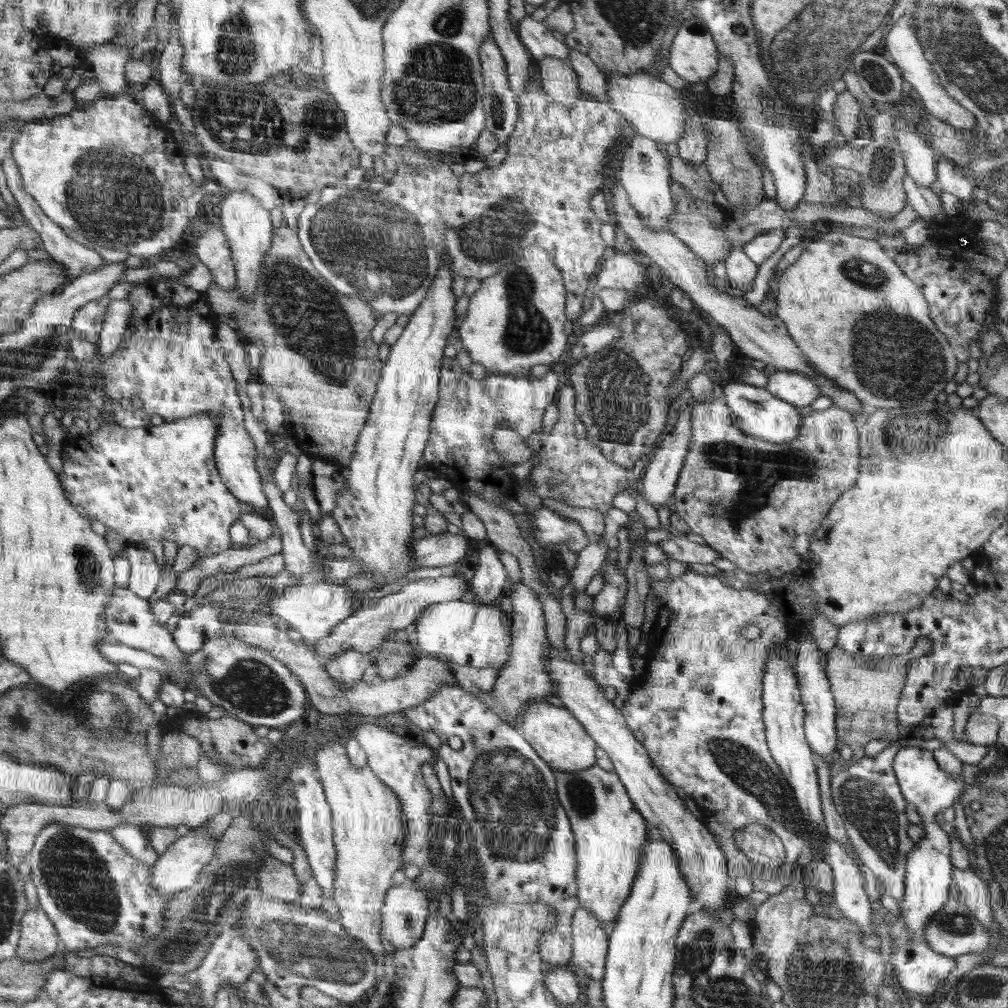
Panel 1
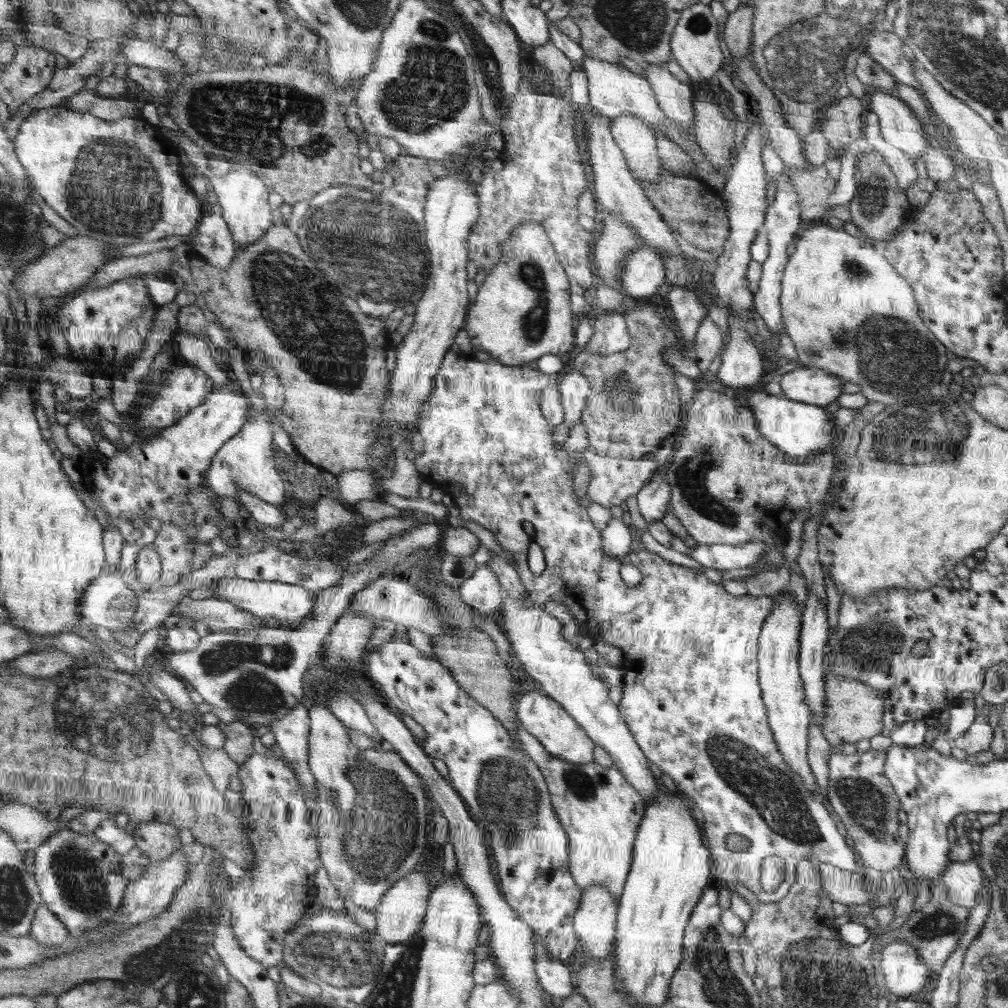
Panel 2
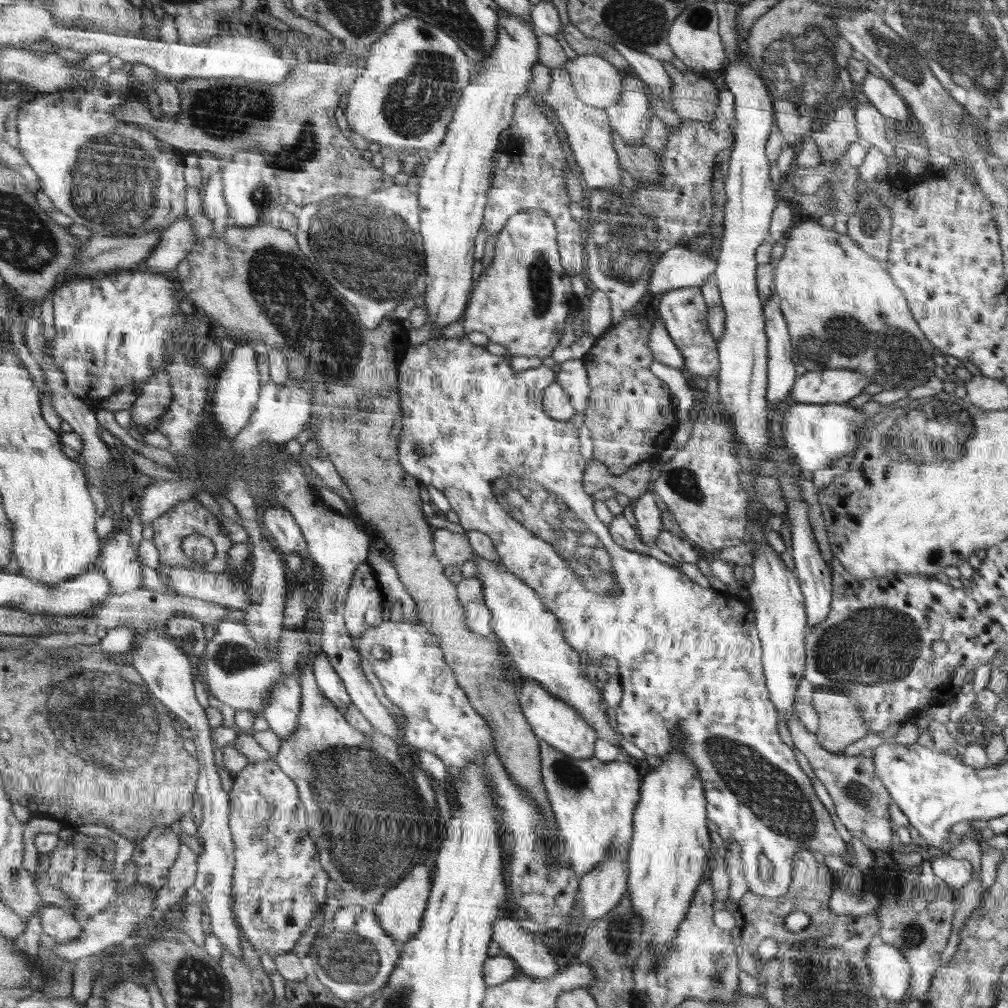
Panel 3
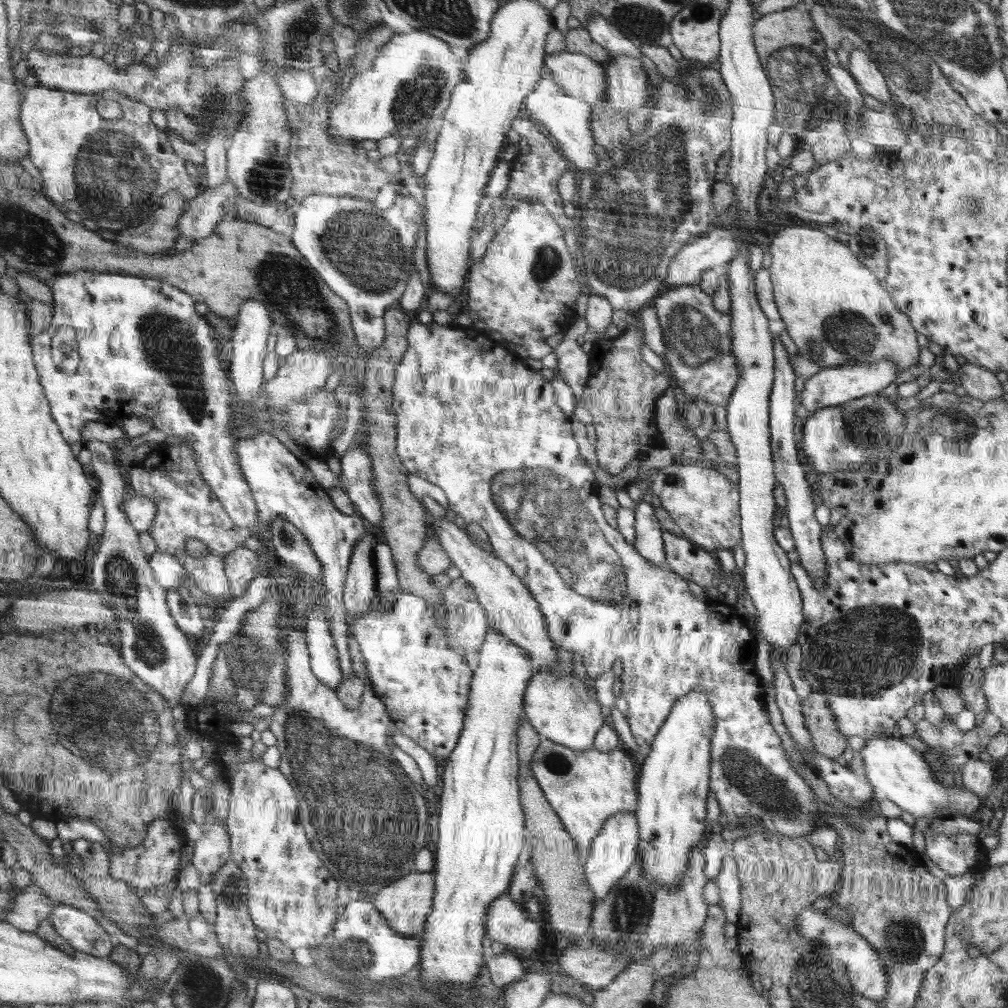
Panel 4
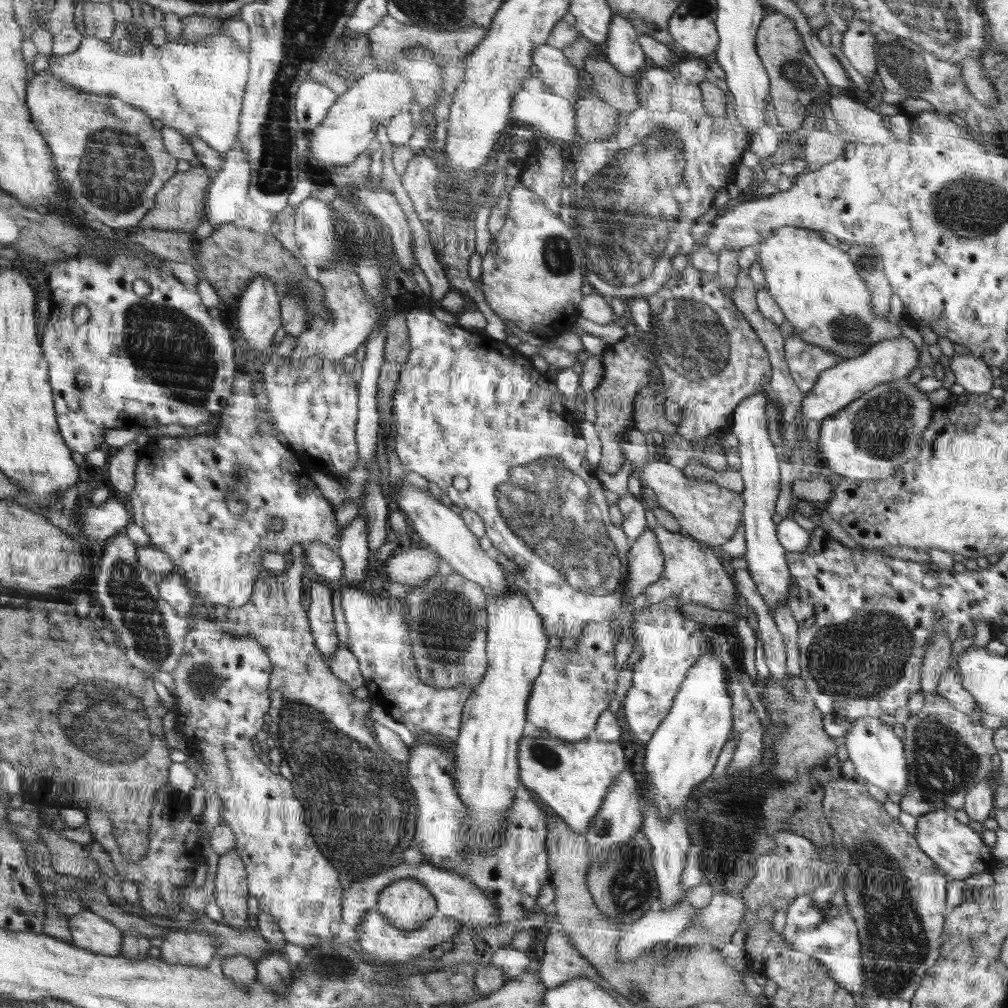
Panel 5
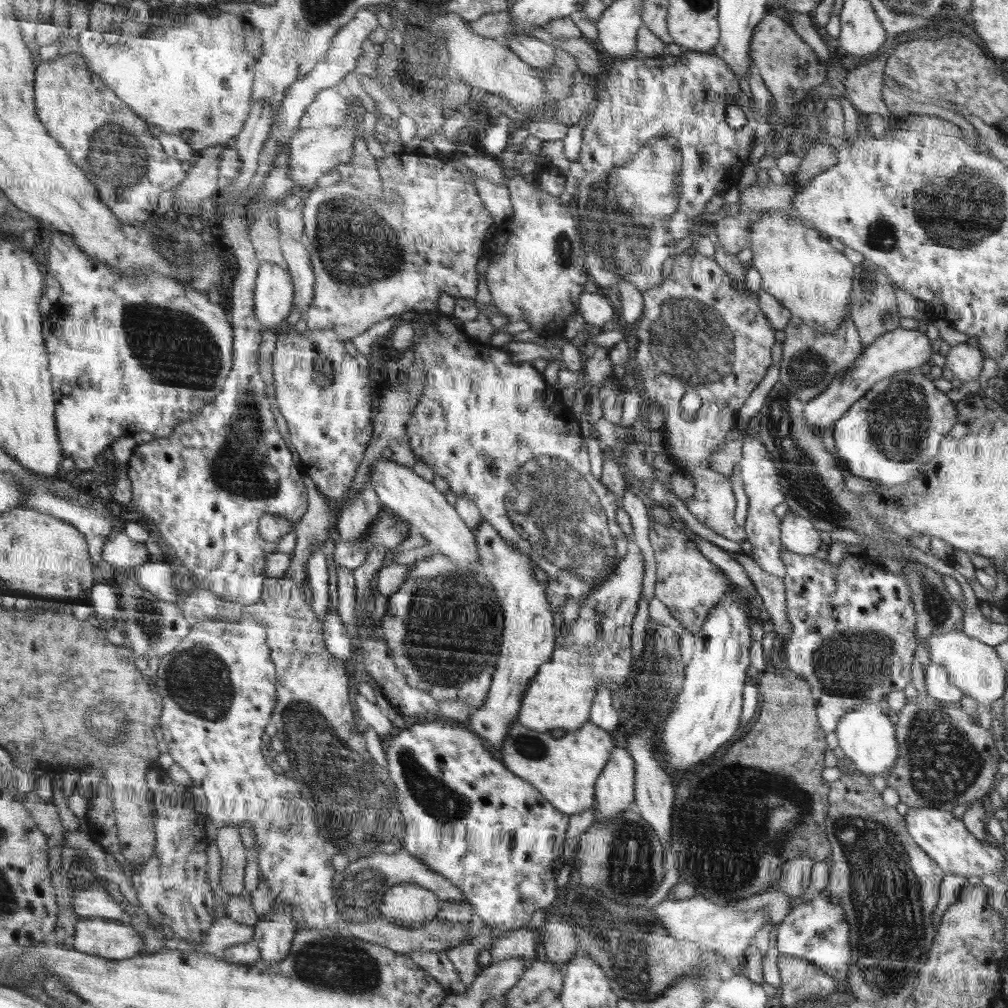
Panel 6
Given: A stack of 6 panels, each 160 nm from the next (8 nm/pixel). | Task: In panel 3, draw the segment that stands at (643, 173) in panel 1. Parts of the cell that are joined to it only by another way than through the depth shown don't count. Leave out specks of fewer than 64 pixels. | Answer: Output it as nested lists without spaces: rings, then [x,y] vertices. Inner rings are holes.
[[[624,72],[624,76],[627,76],[627,78],[625,79],[625,94],[623,95],[623,99],[620,100],[620,104],[616,104],[616,106],[606,108],[605,110],[611,130],[616,131],[618,136],[628,146],[640,146],[644,142],[644,136],[646,136],[648,128],[650,128],[650,122],[654,114],[644,82],[639,80],[635,73]]]

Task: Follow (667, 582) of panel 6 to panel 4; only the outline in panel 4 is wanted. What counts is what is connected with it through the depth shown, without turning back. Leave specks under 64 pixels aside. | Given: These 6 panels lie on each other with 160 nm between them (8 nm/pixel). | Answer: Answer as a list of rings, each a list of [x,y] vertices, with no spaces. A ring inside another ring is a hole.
[[[665,530],[663,544],[666,547],[665,566],[680,574],[684,581],[692,581],[703,589],[716,589],[720,581],[723,581],[722,570],[716,562],[716,557],[710,556],[704,547]]]

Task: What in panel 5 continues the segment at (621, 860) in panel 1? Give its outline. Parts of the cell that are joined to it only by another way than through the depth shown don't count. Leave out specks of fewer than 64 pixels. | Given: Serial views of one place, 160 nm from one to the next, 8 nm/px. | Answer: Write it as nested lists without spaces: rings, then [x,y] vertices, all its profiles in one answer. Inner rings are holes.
[[[526,721],[522,740],[518,742],[521,777],[526,790],[532,790],[558,813],[571,827],[580,833],[592,824],[604,803],[610,788],[626,768],[626,756],[619,741],[595,741],[592,738],[568,742],[558,737],[536,737],[532,732],[537,726]]]

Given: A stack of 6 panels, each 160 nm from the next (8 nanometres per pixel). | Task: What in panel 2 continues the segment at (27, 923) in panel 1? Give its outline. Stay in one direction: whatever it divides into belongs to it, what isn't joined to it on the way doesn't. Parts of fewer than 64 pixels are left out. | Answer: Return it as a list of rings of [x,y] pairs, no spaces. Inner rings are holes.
[[[40,906],[31,922],[29,935],[38,944],[49,947],[58,947],[70,938],[66,925],[45,906]]]

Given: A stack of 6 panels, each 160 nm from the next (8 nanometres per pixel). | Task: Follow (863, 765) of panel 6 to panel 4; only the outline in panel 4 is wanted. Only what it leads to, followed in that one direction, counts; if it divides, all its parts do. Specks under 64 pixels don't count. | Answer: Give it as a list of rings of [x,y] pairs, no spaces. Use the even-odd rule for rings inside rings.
[[[876,737],[865,742],[860,751],[860,758],[864,769],[862,773],[867,781],[872,785],[874,800],[877,802],[888,798],[895,802],[901,810],[905,810],[914,816],[948,818],[954,816],[970,816],[978,809],[985,806],[985,800],[976,796],[964,785],[958,788],[945,786],[937,774],[924,762],[923,756],[911,745],[902,741],[898,737]]]

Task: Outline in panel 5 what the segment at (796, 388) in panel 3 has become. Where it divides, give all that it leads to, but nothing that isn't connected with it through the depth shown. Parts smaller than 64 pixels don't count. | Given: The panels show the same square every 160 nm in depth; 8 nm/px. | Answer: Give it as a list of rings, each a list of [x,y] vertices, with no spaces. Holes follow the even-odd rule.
[[[908,337],[890,338],[874,343],[864,354],[842,360],[835,367],[820,374],[813,390],[803,398],[801,413],[806,420],[827,419],[875,386],[908,377],[911,371],[921,365],[918,355],[919,351]]]

